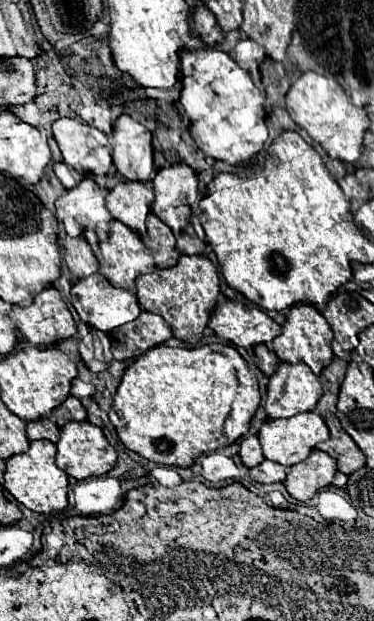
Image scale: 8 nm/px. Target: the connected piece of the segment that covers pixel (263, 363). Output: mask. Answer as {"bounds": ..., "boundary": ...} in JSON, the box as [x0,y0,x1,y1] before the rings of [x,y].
{"bounds":[255,345,279,377],"boundary":[[[257,345],[257,347],[255,347],[255,365],[269,377],[271,373],[275,373],[275,369],[277,369],[277,365],[279,365],[279,359],[277,359],[277,355],[275,355],[271,349],[267,349],[265,345]]]}

